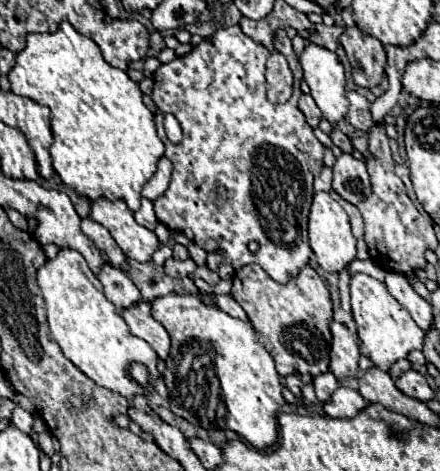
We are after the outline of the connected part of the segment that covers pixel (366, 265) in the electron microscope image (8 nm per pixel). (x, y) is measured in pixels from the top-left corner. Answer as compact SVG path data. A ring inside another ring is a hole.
M355 258L355 260L349 264L347 270L349 270L351 276L353 276L353 274L359 274L359 272L367 272L367 274L369 274L369 272L373 272L373 262L371 262L371 260L357 260L357 258Z

